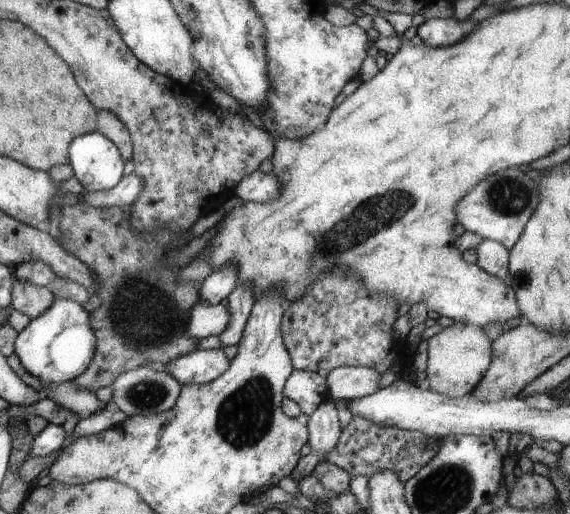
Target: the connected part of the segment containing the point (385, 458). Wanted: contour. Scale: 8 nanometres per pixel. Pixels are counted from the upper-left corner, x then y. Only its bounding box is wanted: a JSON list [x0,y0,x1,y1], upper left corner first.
[293,416,443,482]

